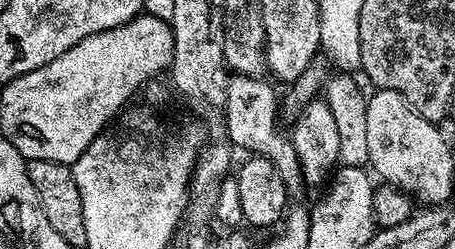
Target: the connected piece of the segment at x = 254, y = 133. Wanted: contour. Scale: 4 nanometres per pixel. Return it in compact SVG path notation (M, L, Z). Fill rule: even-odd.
M229 73L226 88L225 118L227 134L233 147L244 149L251 155L270 159L282 177L282 184L290 196L302 194L308 190L301 172L301 162L291 139L278 142L278 134L274 128L276 122L276 94L263 77L248 74Z

